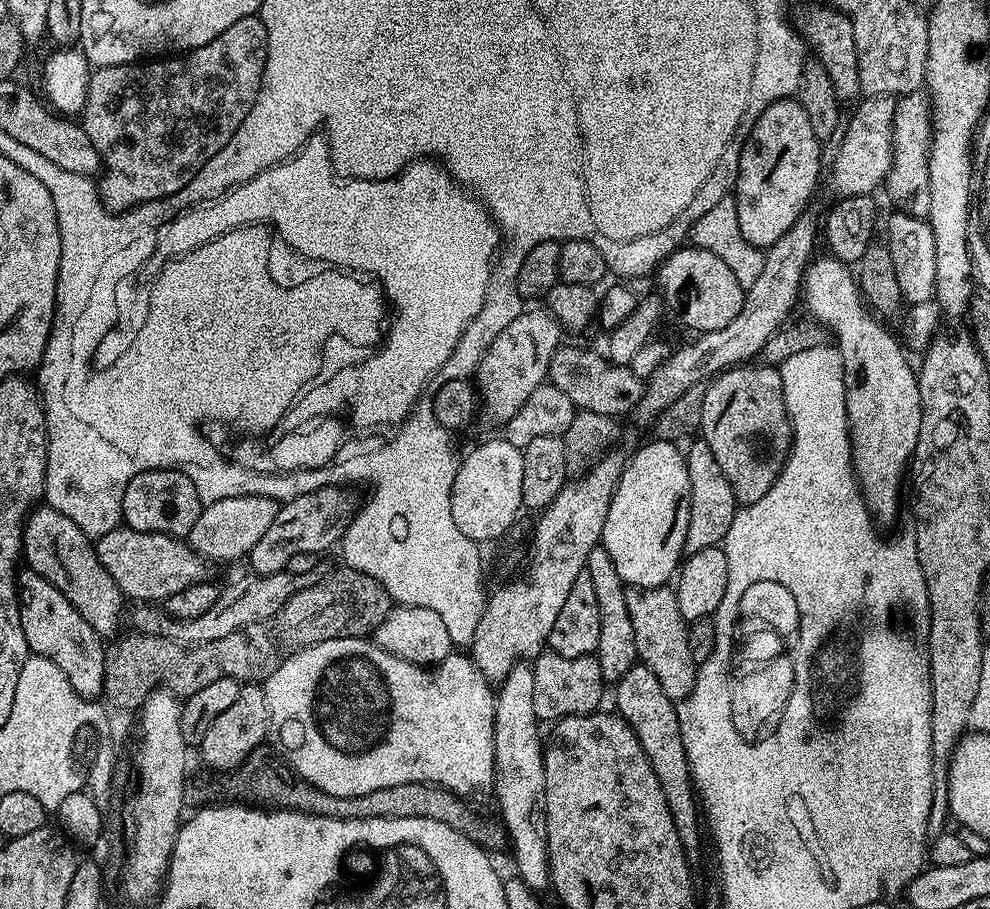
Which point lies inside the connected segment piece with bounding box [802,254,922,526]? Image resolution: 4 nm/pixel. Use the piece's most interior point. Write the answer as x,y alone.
883,401

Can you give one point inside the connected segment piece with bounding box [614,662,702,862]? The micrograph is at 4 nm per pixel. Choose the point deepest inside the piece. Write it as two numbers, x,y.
640,701

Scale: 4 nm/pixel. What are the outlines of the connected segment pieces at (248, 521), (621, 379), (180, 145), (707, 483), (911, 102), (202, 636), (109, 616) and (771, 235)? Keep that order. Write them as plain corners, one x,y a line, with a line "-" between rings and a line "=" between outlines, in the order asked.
262,495
227,496
212,504
207,503
200,511
197,522
191,527
186,537
187,543
201,557
209,562
230,562
247,557
262,535
277,517
279,501
=
557,348
550,366
548,380
574,402
577,409
596,414
623,418
640,405
644,397
645,381
635,376
627,364
614,364
607,355
591,352
588,348
=
255,15
234,22
230,30
222,30
218,38
187,54
95,69
88,77
82,125
100,155
102,175
98,180
98,191
108,211
126,212
137,204
160,200
182,190
199,164
203,164
208,156
214,158
214,154
230,142
238,126
242,126
246,114
250,114
264,80
267,57
268,31
259,15
=
702,438
692,441
694,441
693,444
684,452
686,470
690,478
690,514
683,550
685,557
698,554
698,550
723,545
726,534
730,530
730,522
734,522
734,514
738,507
734,498
734,490
730,482
726,482
726,474
722,474
722,466
718,466
714,454
710,451
710,446
706,446
=
923,91
911,92
896,101
892,123
892,168
884,180
888,196
899,211
920,216
928,203
928,145
932,139
930,101
=
285,570
265,576
247,575
241,580
234,581
233,584
225,583
221,587
218,602
214,602
214,606
210,606
210,610
206,610
206,614
198,614
198,618
193,620
177,620
176,617
169,616
167,611
160,609
159,612
156,609
159,607
156,606
141,607
144,609
136,616
136,624
140,627
137,629
142,630
145,636
161,636
172,640
175,644
185,646
214,642
218,638
226,638
226,634
230,634
234,630
250,626
254,622
266,622
266,618
270,618
270,614
278,614
278,610
282,610
282,606
286,606
286,602
290,598
294,598
294,594
298,594
298,590
309,588
310,585
316,584
322,579
319,571
294,574
=
47,506
40,507
29,512
24,522
23,563
28,563
25,565
31,571
46,578
50,586
58,589
66,602
70,602
70,606
74,606
74,610
78,610
78,614
90,622
101,638
115,637
115,632
120,628
120,619
124,616
124,591
118,582
114,582
114,578
110,578
110,574
106,574
106,566
102,566
89,533
74,526
66,514
=
789,98
775,100
754,122
750,134
745,138
741,150
740,167
737,170
737,178
734,187
734,199
738,210
738,226
742,230
742,238
750,242
754,247
766,250
794,222
805,215
808,199
816,188
816,183
821,183
822,168
820,172
820,148
821,141
816,139
814,130
810,130
810,118
806,118
806,110
802,110
799,99

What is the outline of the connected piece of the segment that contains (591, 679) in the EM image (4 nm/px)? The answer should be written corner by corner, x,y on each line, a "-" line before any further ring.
551,650
541,651
532,664
534,674
534,714
537,721
555,722
565,716
586,716
601,707
606,681
599,659
595,655
562,658

